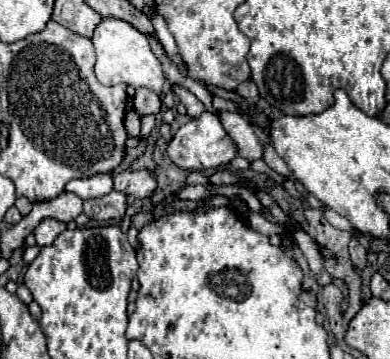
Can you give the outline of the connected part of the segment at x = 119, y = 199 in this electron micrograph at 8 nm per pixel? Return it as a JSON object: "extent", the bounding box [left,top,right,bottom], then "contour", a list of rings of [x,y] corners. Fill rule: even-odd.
{"extent":[84,191,126,221],"contour":[[[110,191],[104,197],[98,199],[86,199],[84,201],[84,213],[90,219],[96,221],[108,221],[108,219],[124,219],[126,215],[126,195],[120,191]]]}

